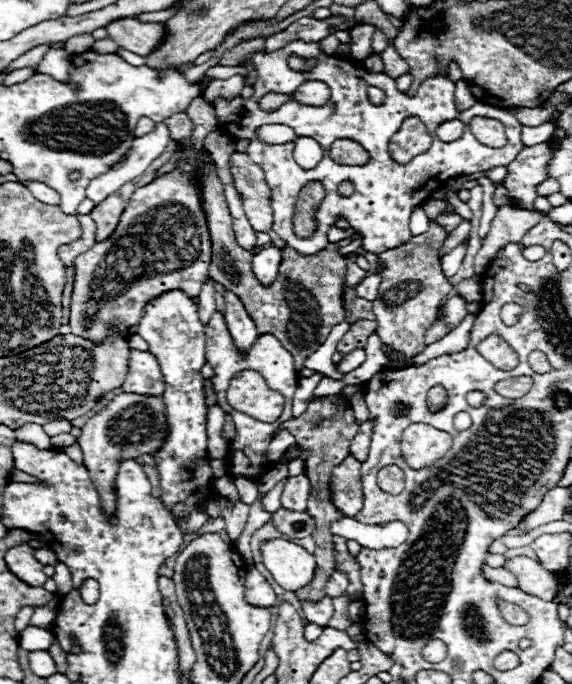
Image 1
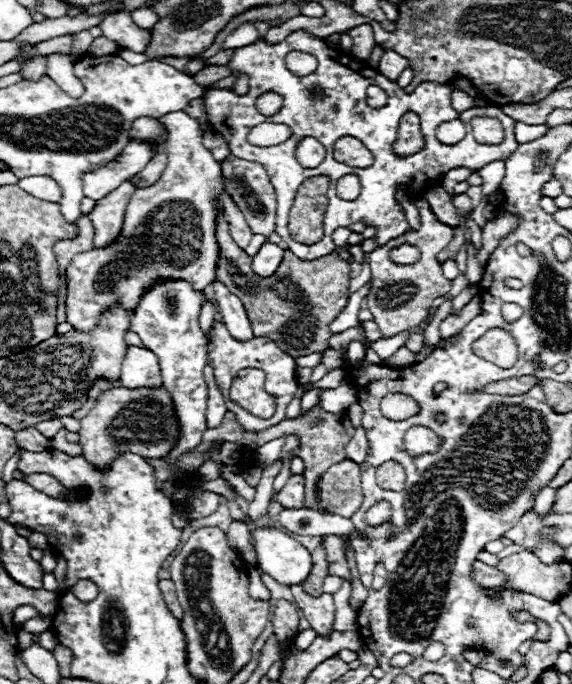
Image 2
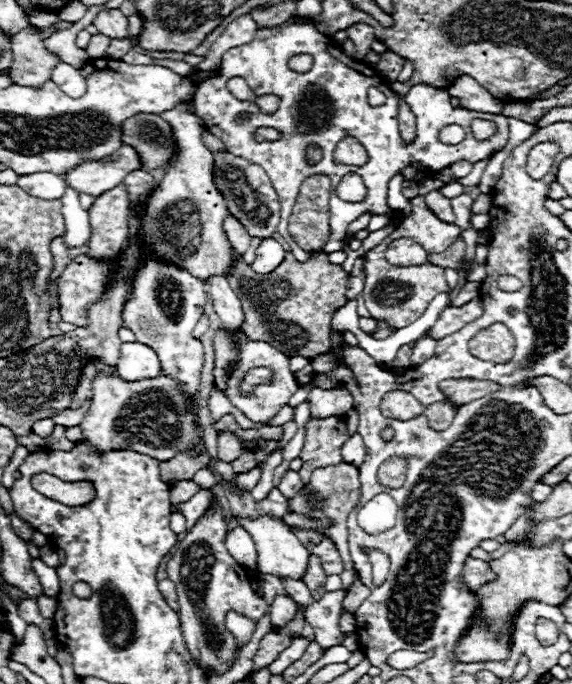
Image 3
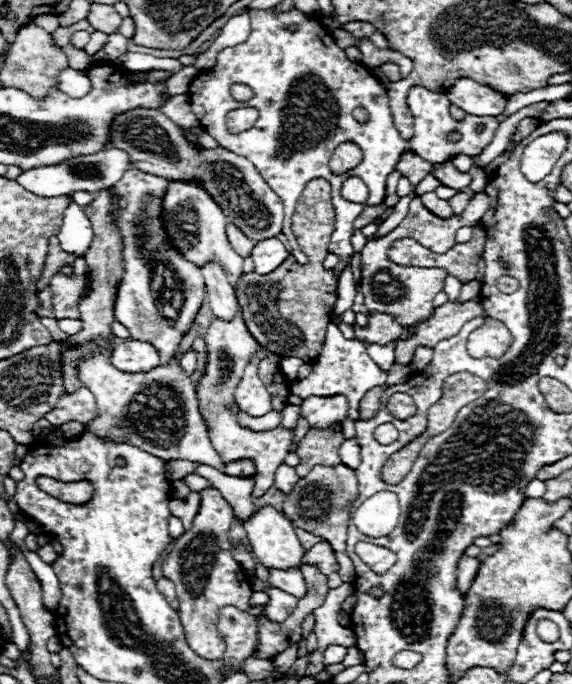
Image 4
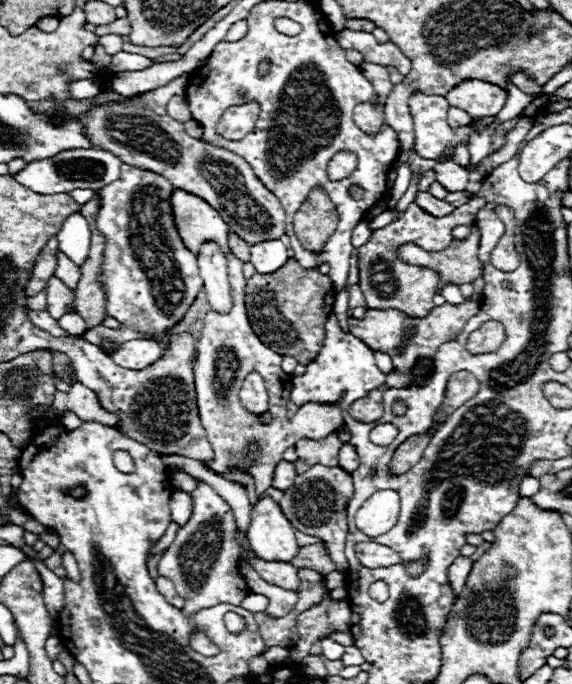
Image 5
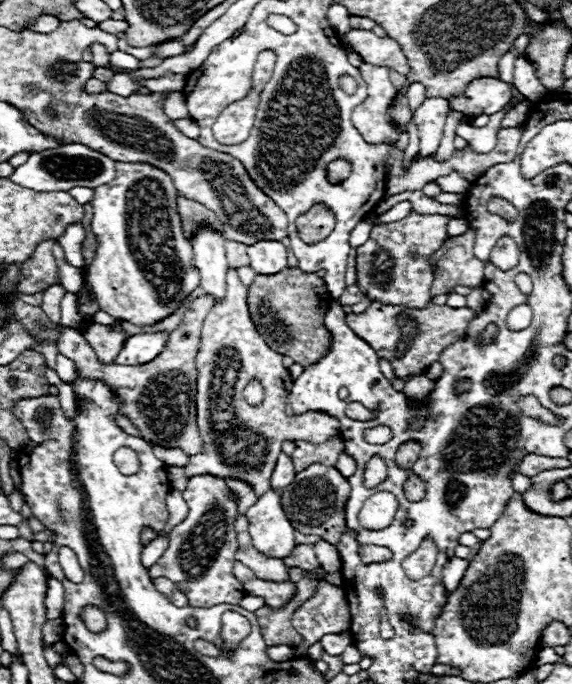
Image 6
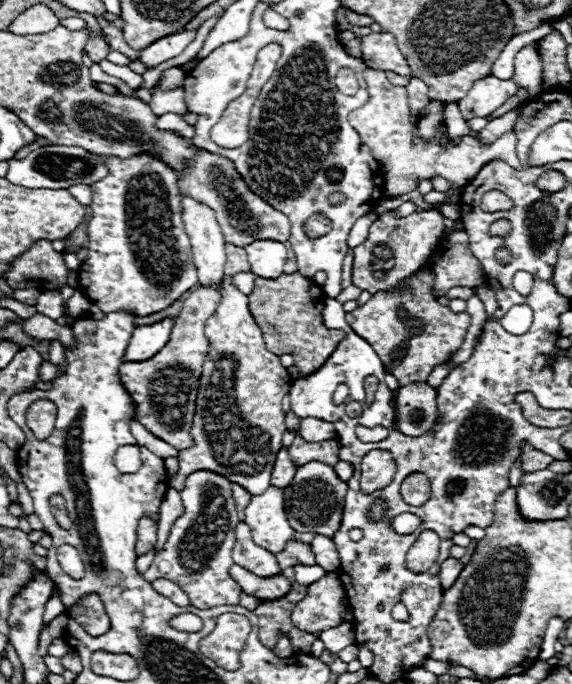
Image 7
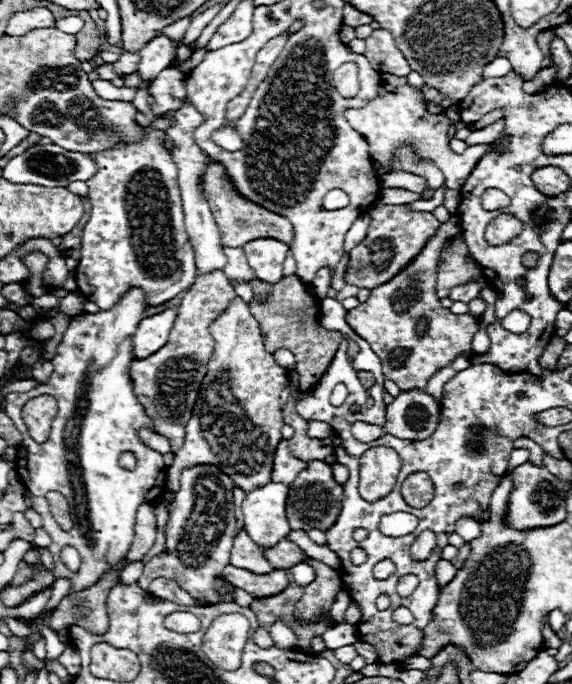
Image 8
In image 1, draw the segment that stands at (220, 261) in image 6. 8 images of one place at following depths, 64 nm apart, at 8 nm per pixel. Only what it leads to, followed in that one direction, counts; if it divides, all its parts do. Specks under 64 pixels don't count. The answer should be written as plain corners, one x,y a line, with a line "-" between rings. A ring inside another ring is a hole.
228,292
226,294
226,310
224,310
224,318
226,318
226,324
228,324
228,330
230,330
230,336
234,340
234,346
244,352
244,350
250,350
252,344
258,340
258,330
256,330
256,324
252,322
252,318
248,316
244,304
232,294

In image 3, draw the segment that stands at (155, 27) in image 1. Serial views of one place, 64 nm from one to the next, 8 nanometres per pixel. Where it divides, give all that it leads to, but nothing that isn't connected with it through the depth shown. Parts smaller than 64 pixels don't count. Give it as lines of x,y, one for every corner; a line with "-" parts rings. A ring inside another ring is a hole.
104,10
94,18
92,24
108,38
128,38
132,46
138,46
138,36
128,34
128,16
124,16
120,10

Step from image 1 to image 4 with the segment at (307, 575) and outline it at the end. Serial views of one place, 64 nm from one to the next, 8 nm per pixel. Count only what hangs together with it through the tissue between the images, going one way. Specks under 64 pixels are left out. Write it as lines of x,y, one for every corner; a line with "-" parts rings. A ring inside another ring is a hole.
266,506
266,508
258,510
254,516
250,516
244,522
244,530
246,530
248,542
252,544
256,560
264,568
288,570
288,568
300,568
302,566
302,556
304,556
306,550
300,546
300,542
298,542
298,538
294,534
292,522
282,512
276,512
272,506

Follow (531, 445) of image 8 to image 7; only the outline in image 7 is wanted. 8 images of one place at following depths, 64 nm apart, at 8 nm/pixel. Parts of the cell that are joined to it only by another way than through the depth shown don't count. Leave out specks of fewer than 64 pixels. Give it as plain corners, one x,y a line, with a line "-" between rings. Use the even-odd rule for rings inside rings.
526,443
521,444
524,454
522,454
522,472
536,472
536,470
544,470
554,461
551,456
546,456
542,452
536,452
534,448

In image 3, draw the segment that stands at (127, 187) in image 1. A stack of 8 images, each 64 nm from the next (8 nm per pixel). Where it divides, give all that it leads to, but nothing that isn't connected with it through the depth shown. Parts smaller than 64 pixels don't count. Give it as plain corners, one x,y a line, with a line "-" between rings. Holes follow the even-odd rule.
124,184
96,198
90,214
90,256
114,258
126,246
128,236
128,192

